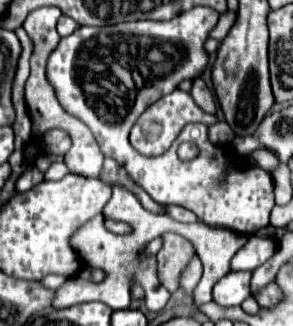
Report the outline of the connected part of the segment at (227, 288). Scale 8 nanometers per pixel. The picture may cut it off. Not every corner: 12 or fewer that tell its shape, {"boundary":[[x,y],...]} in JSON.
{"boundary":[[231,271],[213,287],[221,307],[249,297],[251,271]]}

